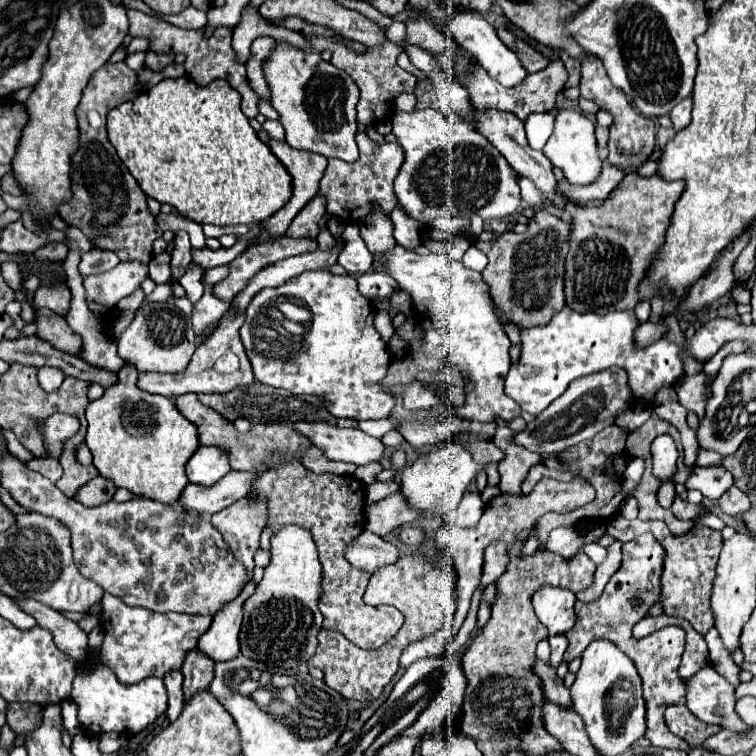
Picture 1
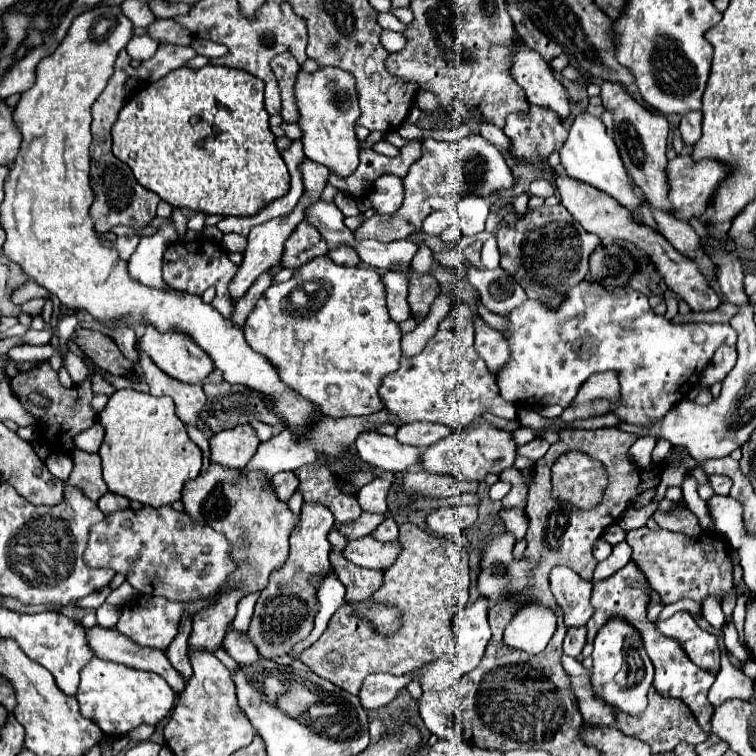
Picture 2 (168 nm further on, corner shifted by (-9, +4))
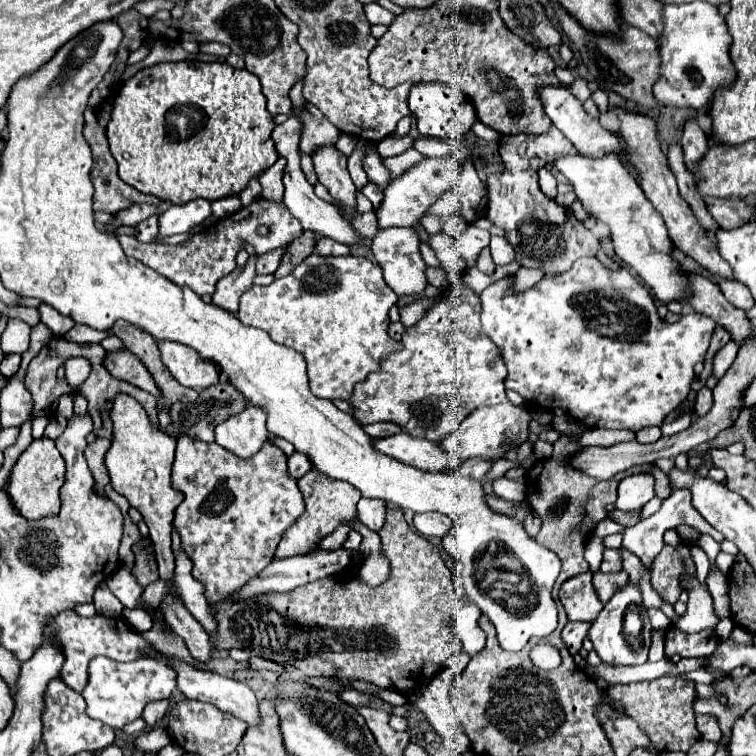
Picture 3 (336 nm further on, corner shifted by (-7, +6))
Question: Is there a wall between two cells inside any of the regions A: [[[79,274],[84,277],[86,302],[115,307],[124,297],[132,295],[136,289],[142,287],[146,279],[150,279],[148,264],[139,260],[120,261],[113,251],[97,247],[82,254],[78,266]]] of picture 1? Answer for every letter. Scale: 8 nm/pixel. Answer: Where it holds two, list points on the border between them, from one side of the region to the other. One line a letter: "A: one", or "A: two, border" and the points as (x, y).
A: two, border (120, 262), (104, 272), (88, 274), (84, 277)

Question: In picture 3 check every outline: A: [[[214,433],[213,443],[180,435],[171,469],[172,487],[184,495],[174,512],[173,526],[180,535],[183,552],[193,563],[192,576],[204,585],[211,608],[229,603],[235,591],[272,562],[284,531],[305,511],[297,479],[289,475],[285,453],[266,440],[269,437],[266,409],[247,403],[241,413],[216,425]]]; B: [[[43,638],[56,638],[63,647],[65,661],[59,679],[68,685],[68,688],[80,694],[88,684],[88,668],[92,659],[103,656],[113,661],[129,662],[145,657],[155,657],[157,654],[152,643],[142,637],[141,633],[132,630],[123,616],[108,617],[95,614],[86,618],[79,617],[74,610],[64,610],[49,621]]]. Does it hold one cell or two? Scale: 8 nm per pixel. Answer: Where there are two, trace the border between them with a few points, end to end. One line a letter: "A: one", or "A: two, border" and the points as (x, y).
A: two, border (266, 441), (257, 451), (247, 457), (237, 456), (215, 442)
B: one

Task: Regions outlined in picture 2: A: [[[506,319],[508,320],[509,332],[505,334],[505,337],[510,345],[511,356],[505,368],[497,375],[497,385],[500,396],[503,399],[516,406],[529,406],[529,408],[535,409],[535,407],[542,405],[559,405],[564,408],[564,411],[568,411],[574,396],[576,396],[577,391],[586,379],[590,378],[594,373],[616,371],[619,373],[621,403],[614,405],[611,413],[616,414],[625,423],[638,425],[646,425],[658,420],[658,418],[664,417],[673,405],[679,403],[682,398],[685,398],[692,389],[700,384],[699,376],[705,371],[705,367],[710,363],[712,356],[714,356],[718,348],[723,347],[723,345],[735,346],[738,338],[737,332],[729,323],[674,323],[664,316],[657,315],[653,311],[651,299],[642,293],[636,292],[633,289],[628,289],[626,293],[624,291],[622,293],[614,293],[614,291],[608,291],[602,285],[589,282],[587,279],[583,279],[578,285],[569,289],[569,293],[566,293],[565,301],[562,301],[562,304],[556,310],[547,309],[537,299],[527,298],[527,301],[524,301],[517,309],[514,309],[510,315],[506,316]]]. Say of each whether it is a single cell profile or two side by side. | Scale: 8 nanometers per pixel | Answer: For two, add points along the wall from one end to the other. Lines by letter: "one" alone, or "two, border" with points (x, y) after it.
A: one

